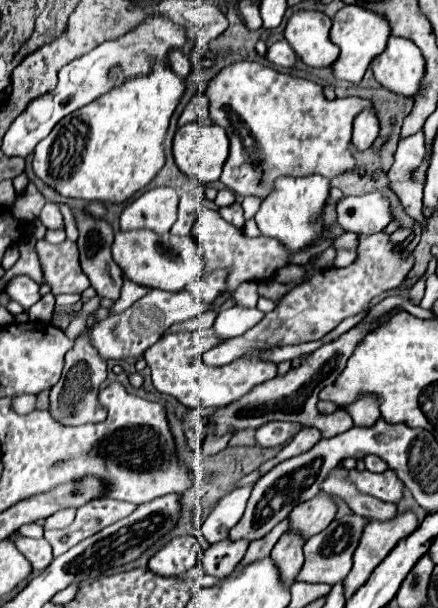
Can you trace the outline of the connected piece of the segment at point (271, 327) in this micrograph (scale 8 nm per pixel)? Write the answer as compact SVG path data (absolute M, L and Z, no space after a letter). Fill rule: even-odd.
M387 233L359 235L357 259L349 267L343 267L343 269L323 269L323 271L315 273L309 281L305 281L299 287L295 287L293 291L289 291L279 301L279 305L271 313L265 313L265 317L253 329L249 329L247 333L243 333L239 337L227 339L225 343L219 343L211 351L207 351L205 357L203 357L205 363L207 365L213 365L213 367L221 367L221 365L227 365L233 359L243 357L245 353L255 351L255 349L271 349L271 347L279 347L279 345L295 345L295 343L319 341L323 335L327 335L329 331L333 331L345 317L351 317L351 315L361 313L369 305L369 301L373 297L377 297L383 291L389 291L389 289L397 287L407 277L407 273L413 267L413 255L411 253L409 255L403 255L405 249L407 249L407 243L403 243L403 245L401 243L391 243L391 237Z

